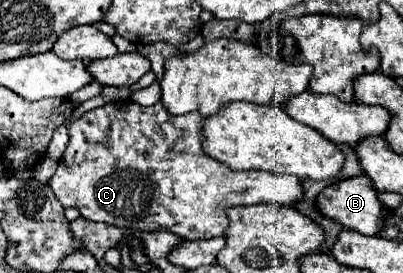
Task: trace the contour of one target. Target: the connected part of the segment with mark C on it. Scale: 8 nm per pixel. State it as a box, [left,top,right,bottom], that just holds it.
[48,99,304,241]

